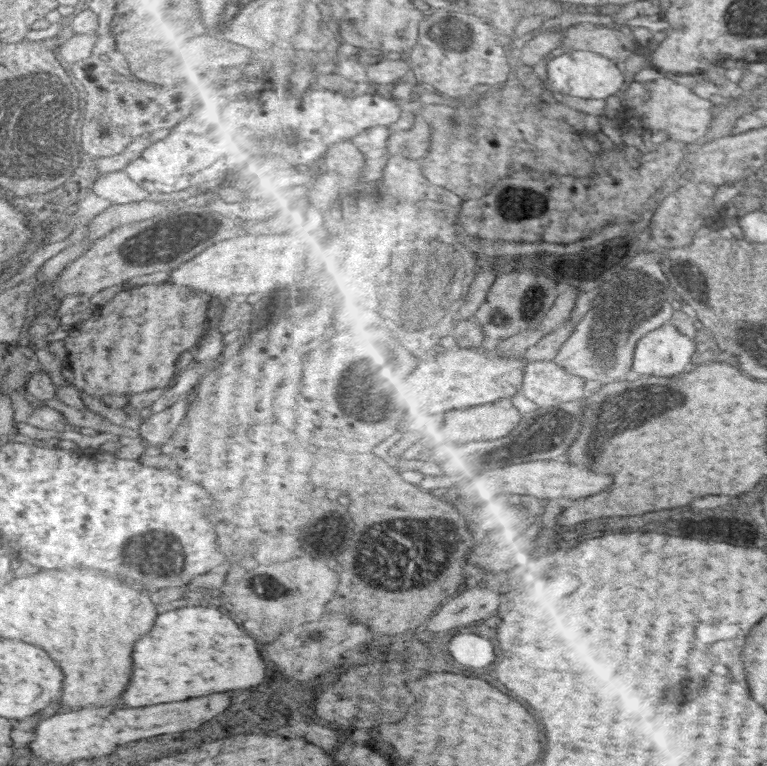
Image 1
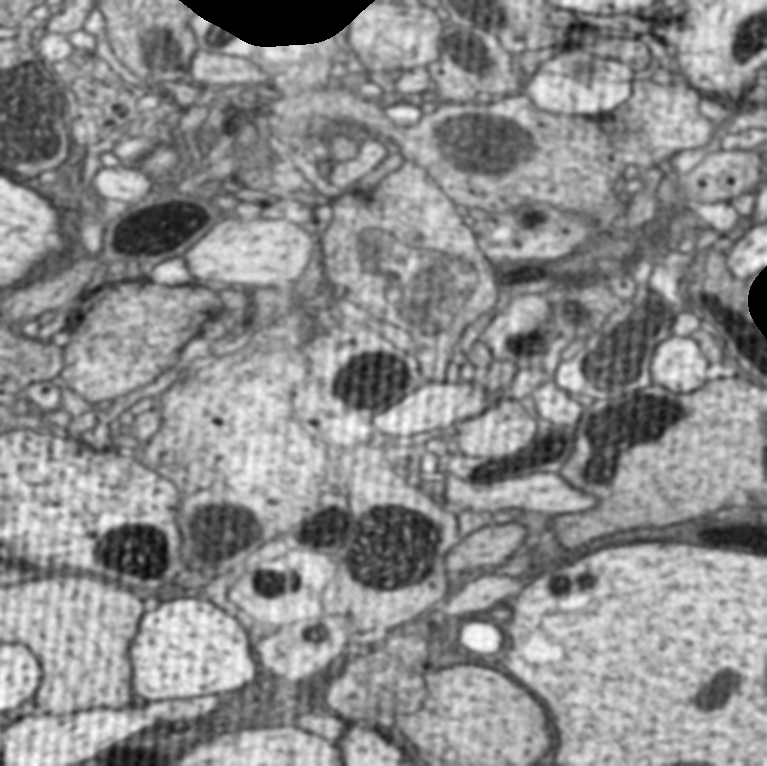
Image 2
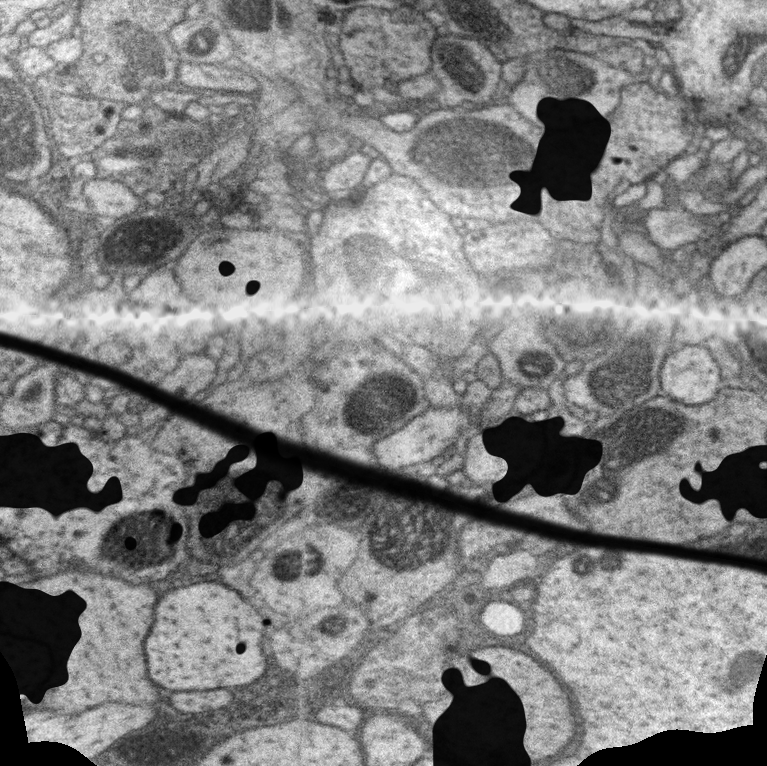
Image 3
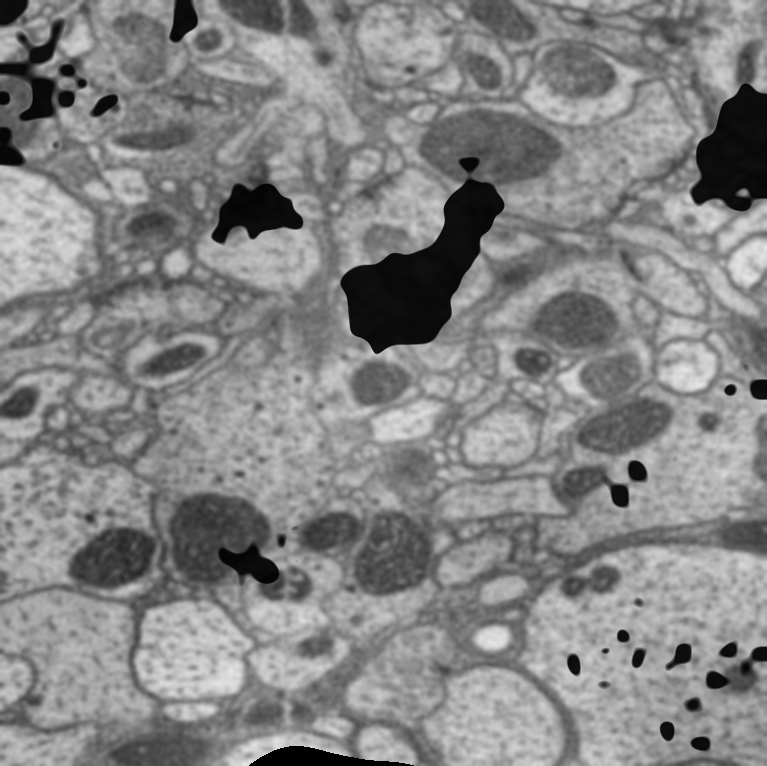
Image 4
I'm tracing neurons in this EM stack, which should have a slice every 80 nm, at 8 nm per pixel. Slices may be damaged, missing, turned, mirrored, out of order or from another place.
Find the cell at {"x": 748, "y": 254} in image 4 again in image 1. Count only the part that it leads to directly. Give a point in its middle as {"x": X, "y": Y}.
{"x": 760, "y": 228}

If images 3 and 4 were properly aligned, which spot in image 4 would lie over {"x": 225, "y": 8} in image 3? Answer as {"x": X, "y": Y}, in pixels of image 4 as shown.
{"x": 237, "y": 3}

